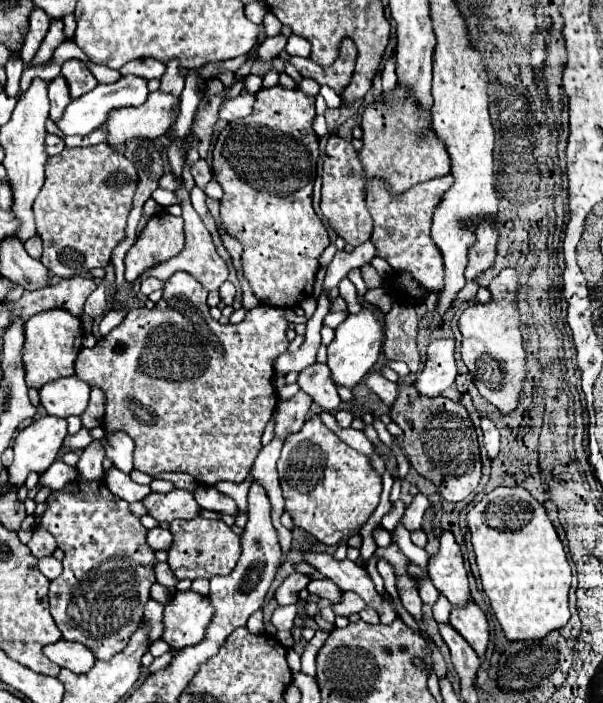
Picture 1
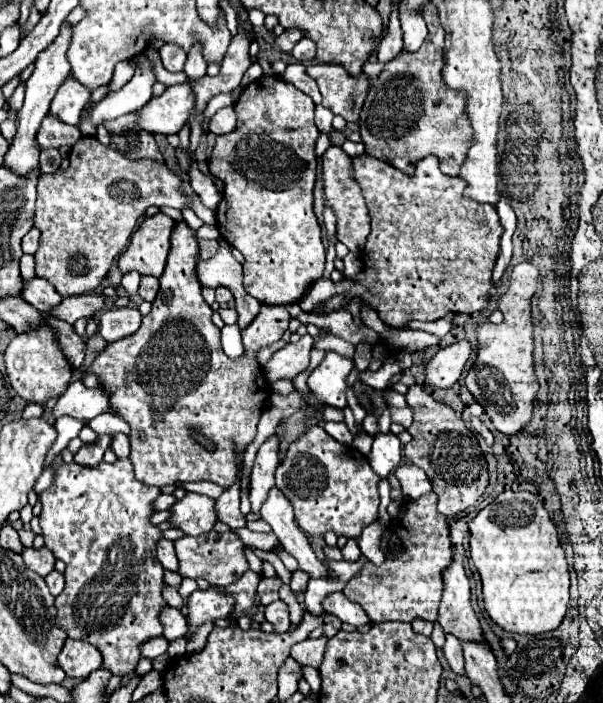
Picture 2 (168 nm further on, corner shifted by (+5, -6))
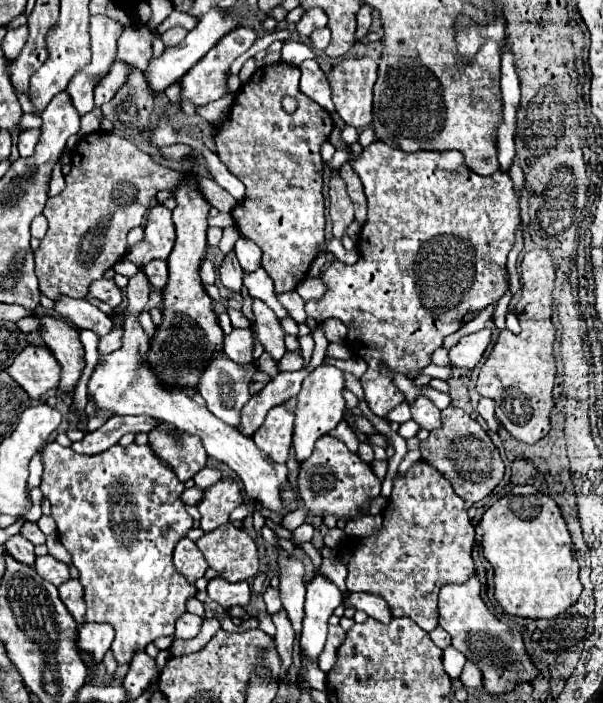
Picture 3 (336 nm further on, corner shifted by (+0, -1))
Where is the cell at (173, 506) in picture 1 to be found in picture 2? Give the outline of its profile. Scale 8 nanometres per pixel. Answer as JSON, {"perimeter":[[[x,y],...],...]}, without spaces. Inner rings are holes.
{"perimeter":[[[186,493],[186,497],[180,499],[170,511],[172,511],[170,523],[182,529],[186,535],[208,533],[218,521],[216,499],[198,493]]]}

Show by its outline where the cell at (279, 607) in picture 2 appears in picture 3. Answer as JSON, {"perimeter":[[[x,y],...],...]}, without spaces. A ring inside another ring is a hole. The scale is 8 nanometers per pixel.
{"perimeter":[[[279,610],[275,614],[271,614],[273,624],[277,626],[277,634],[275,634],[275,644],[277,644],[277,652],[283,660],[283,668],[281,668],[281,678],[287,678],[287,668],[291,666],[291,656],[293,656],[293,642],[295,642],[295,632],[291,630],[291,622],[287,618],[285,610]]]}

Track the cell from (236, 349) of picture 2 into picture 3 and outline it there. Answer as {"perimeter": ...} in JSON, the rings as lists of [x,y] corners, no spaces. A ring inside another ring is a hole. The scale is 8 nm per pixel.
{"perimeter":[[[233,328],[231,334],[225,336],[225,354],[239,364],[249,364],[253,360],[253,330],[251,328]]]}

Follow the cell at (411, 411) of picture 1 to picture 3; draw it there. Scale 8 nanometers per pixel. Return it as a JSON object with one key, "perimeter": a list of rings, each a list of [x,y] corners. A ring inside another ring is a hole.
{"perimeter":[[[449,406],[441,410],[441,422],[443,426],[439,430],[431,430],[429,438],[421,442],[421,458],[451,482],[453,490],[465,500],[469,508],[493,492],[505,474],[505,464],[487,432],[461,408]]]}

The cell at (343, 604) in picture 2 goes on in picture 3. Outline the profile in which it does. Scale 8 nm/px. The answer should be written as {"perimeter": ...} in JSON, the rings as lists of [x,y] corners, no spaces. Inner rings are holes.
{"perimeter":[[[349,592],[349,596],[343,598],[343,606],[345,608],[355,608],[355,610],[363,610],[367,616],[387,624],[391,620],[391,612],[389,606],[383,598],[375,596],[375,594],[367,594],[367,592]]]}

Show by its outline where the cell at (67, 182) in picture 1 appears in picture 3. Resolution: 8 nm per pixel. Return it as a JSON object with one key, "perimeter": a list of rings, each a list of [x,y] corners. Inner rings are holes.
{"perimeter":[[[105,130],[83,136],[71,152],[71,170],[65,176],[65,190],[51,196],[43,210],[49,230],[35,252],[35,274],[41,292],[51,300],[59,294],[85,298],[91,282],[103,278],[105,270],[127,254],[127,232],[141,226],[151,198],[161,190],[175,194],[179,184],[187,180],[193,180],[205,200],[219,212],[231,212],[237,204],[237,200],[211,178],[161,166],[121,136]]]}

